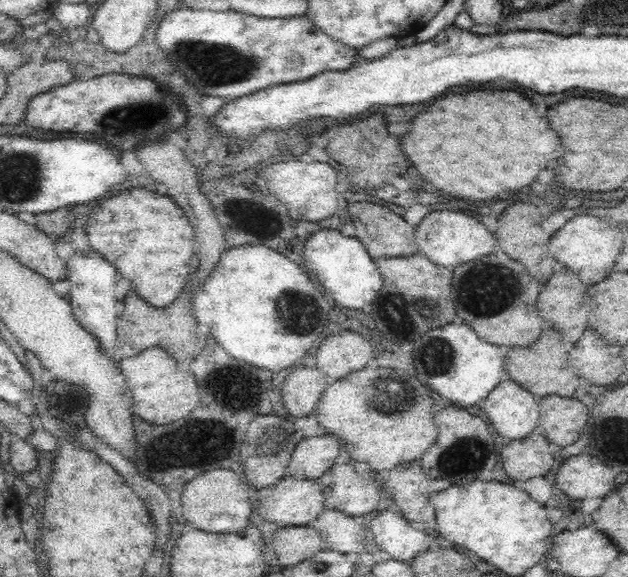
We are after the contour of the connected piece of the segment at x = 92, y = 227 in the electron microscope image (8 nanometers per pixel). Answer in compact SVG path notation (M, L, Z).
M145 188L121 192L93 208L93 214L88 216L85 232L92 250L110 262L120 276L129 280L133 290L147 304L163 308L171 304L183 290L189 276L189 262L194 258L194 228L184 210L167 194L161 195Z

